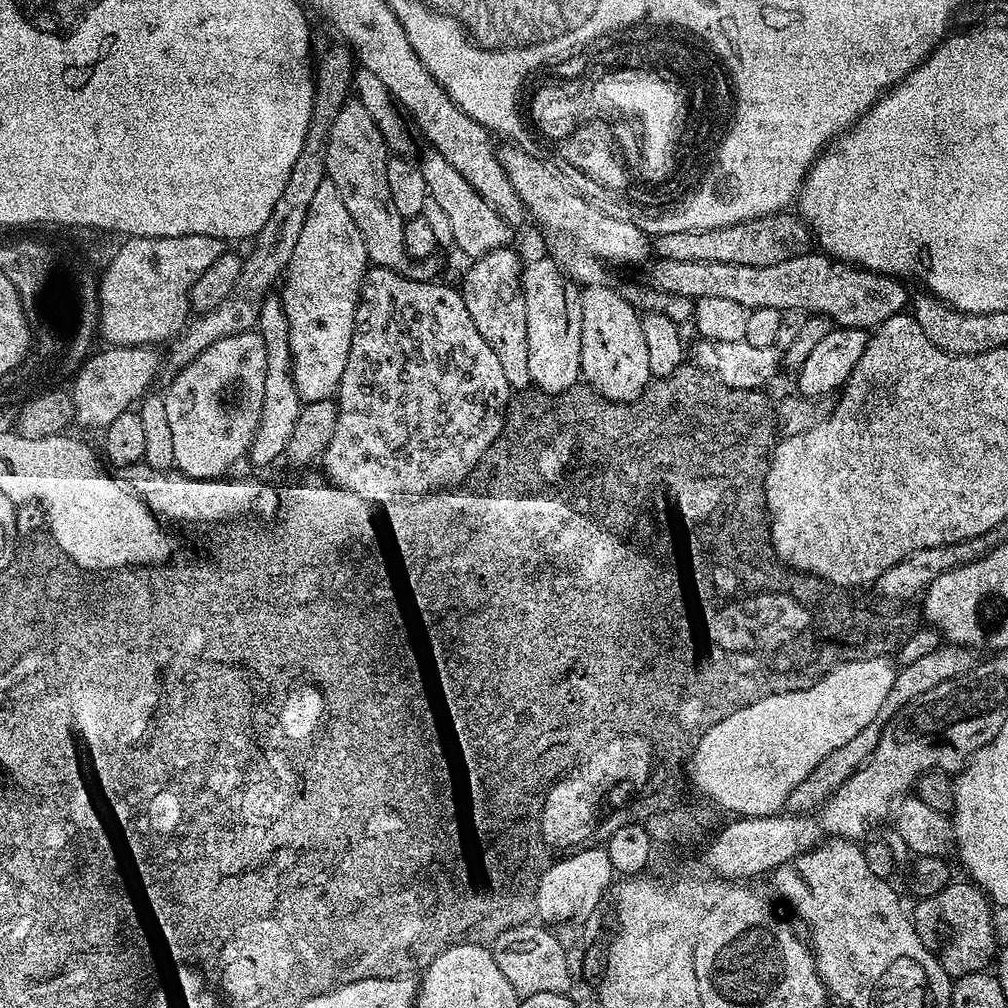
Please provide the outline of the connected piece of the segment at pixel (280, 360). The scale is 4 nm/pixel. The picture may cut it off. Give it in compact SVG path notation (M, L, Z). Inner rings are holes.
M279 295L268 296L263 302L256 330L263 340L263 345L266 346L266 379L262 414L249 448L248 458L258 466L266 466L283 455L302 407L301 398L293 384L289 323L286 321L285 308L281 304Z

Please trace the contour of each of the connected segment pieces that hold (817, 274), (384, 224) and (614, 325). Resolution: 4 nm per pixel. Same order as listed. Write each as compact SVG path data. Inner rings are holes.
M809 250L802 256L786 258L786 262L778 262L774 266L734 266L734 262L674 262L659 258L653 259L651 264L652 276L657 280L655 283L672 296L686 296L696 300L726 298L749 310L776 308L782 314L787 313L789 308L792 312L804 312L800 314L830 318L837 328L874 330L886 322L886 318L905 311L910 304L910 292L900 285L903 283L897 277L883 276L880 272L847 264L845 260L837 260L835 256L819 250Z
M359 102L345 104L328 131L327 179L332 180L334 186L338 186L342 203L350 213L350 218L354 218L354 226L358 226L358 234L362 234L362 242L366 242L369 265L389 268L402 276L409 276L411 280L435 281L440 272L439 259L414 260L404 245L406 217L394 210L394 198L390 198L390 185L386 183L389 159L390 149L374 119Z
M607 283L589 284L581 291L583 383L597 396L613 404L630 404L637 400L653 379L646 334L640 325L642 316L623 291L615 292Z

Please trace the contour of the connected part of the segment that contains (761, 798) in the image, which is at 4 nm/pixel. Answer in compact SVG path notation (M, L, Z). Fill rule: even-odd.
M888 656L864 661L846 662L833 668L809 689L793 692L774 692L771 696L760 696L750 706L722 718L718 726L710 726L696 744L690 755L694 762L694 780L691 787L704 788L704 792L716 796L725 813L741 816L775 816L788 803L788 796L838 746L846 746L858 730L879 717L890 686L894 686L898 668L891 664Z

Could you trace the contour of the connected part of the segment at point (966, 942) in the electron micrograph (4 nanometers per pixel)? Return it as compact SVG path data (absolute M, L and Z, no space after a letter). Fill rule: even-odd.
M963 883L947 884L932 896L920 898L916 912L914 908L917 934L953 978L985 971L993 963L998 951L993 901L975 884Z

